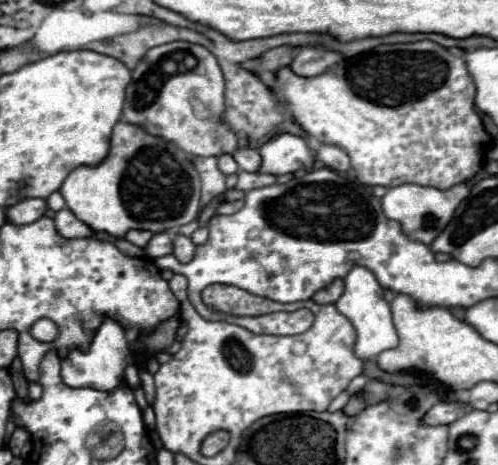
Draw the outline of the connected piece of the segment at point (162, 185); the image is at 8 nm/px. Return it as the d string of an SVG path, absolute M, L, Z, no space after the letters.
M122 120L112 130L108 156L96 166L74 168L60 186L60 194L78 220L114 238L124 238L132 228L150 232L176 228L196 220L200 212L200 178L190 154Z

